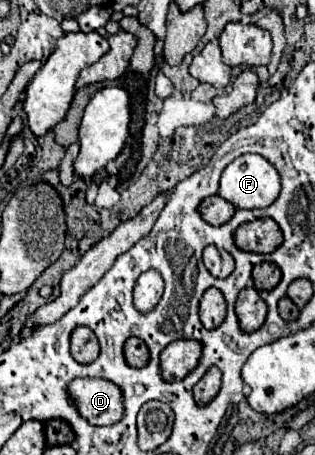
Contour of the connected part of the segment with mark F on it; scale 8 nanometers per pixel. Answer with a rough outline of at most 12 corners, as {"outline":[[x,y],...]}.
{"outline":[[256,153],[234,159],[220,197],[238,209],[268,207],[280,173]]}

